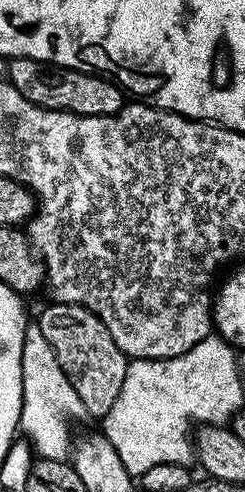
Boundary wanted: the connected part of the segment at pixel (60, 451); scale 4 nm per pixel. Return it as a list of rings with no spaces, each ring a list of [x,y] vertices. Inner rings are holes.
[[[29,323],[25,330],[24,350],[22,351],[22,419],[20,424],[24,432],[26,428],[27,433],[25,435],[33,447],[33,451],[39,457],[47,460],[66,460],[72,452],[72,445],[70,446],[70,418],[83,417],[84,415],[84,406],[67,369],[57,361],[56,354],[42,334],[39,323]]]

